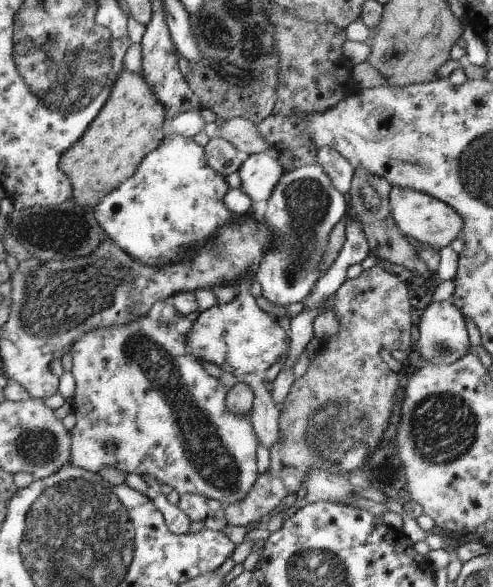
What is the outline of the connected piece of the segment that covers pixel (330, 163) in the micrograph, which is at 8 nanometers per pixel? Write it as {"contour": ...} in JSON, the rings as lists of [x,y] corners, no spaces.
{"contour":[[[323,147],[318,149],[316,159],[337,191],[343,195],[350,192],[353,187],[354,168],[341,153],[335,149]]]}

